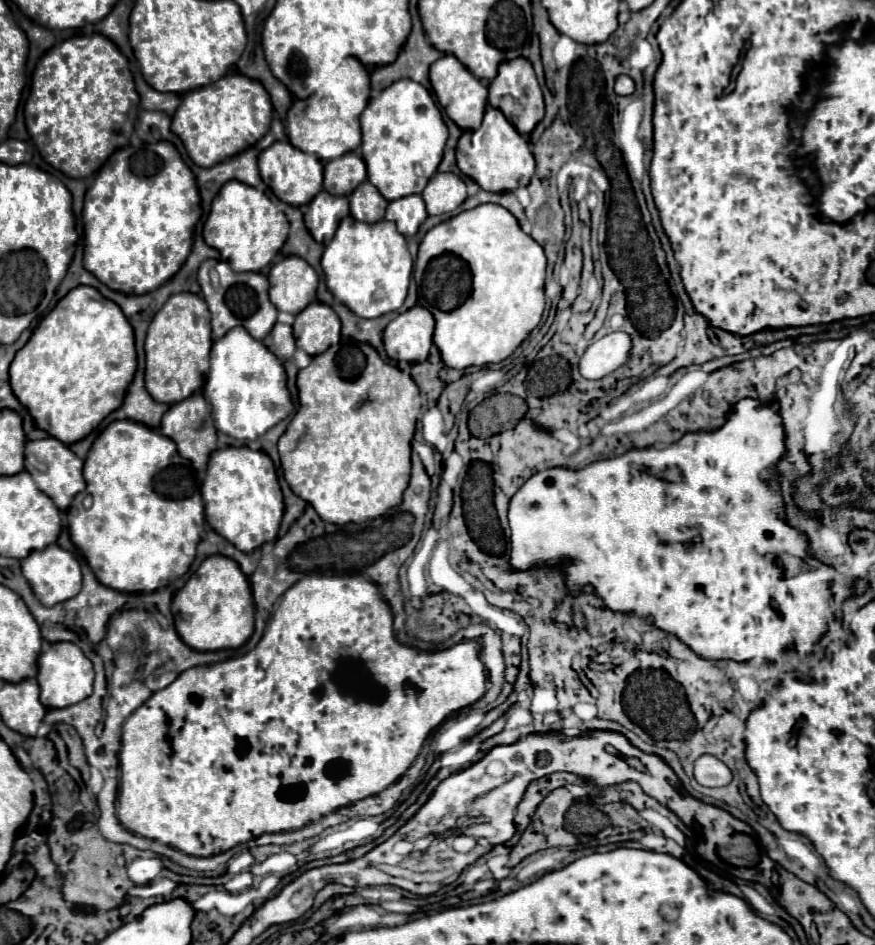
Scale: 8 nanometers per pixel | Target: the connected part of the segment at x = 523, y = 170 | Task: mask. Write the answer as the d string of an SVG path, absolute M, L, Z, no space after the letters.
M487 107L483 125L477 131L465 131L461 135L457 145L457 167L463 175L479 183L481 189L501 193L527 187L535 173L535 159L527 137L519 135L499 109Z

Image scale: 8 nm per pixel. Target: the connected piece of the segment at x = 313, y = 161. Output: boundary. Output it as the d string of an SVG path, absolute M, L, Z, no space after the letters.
M277 141L265 149L259 155L259 171L265 185L269 185L281 201L295 207L307 205L323 187L323 163L317 157L299 151L297 147L291 147L289 141Z

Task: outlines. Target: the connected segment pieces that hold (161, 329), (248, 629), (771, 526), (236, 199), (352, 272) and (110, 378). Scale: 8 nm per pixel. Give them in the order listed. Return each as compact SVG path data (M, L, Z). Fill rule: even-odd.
M193 293L171 295L163 309L149 325L145 339L147 369L145 387L159 403L179 403L203 387L203 367L209 361L211 339L211 313L205 301Z
M223 555L207 557L187 585L173 597L171 611L175 615L175 627L179 637L197 651L219 651L241 647L255 631L255 605L247 577L239 565ZM189 615L189 617L177 617Z
M743 399L739 401L731 415L729 421L713 433L687 433L681 441L673 443L671 447L665 449L633 449L627 451L619 457L613 459L603 459L595 461L585 469L571 471L563 467L547 469L537 475L533 475L511 499L509 505L509 525L511 525L511 565L519 569L527 569L533 565L555 565L559 559L567 559L563 565L567 587L571 591L579 591L579 587L585 587L587 583L603 595L603 601L609 609L613 611L633 611L635 615L643 615L645 619L651 619L659 629L669 631L677 635L685 645L689 645L699 657L705 659L733 659L733 661L747 661L751 657L763 657L763 659L779 659L781 651L787 643L793 643L797 651L809 653L811 645L825 633L827 623L833 621L829 601L831 601L831 579L833 579L833 569L831 567L817 567L811 573L801 573L793 579L783 577L779 553L791 553L799 559L803 559L807 553L807 537L789 527L783 519L783 501L781 493L771 489L763 481L763 471L771 469L777 459L785 453L783 445L783 425L779 419L779 405L763 405L761 401L755 399ZM669 471L675 471L677 477L669 479L665 477ZM699 537L699 543L693 543L693 539Z
M227 181L213 199L211 213L203 225L203 239L221 253L233 271L261 271L267 267L289 235L287 217L271 203L271 199L241 181Z
M353 217L343 219L333 241L325 247L321 267L333 297L345 303L355 315L373 319L399 309L407 297L413 259L405 237L399 235L395 223L359 223Z
M79 285L69 291L57 307L39 323L27 345L11 363L11 389L39 429L65 445L85 439L115 409L121 407L127 387L137 371L137 353L133 327L125 319L119 305L105 299L95 287Z

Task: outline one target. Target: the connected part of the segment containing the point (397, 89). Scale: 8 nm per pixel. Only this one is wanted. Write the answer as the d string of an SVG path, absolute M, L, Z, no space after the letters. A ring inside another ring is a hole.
M411 79L393 83L369 101L361 113L361 133L367 181L373 183L387 201L421 193L437 171L447 141L447 127L431 93Z

